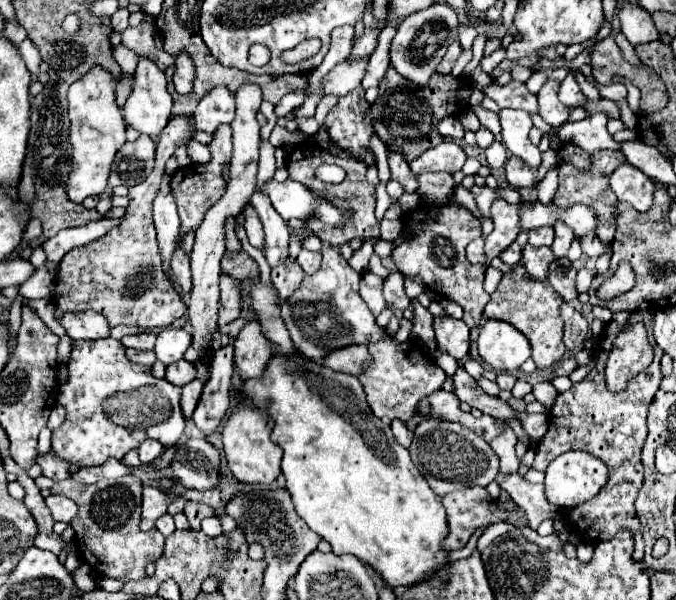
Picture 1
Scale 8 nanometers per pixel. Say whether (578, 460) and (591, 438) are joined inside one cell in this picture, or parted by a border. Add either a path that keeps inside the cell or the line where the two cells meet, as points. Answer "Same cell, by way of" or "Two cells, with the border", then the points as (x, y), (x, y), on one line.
Two cells, with the border (545, 472), (548, 465), (562, 453), (575, 450), (587, 451), (599, 457), (603, 464), (608, 466), (609, 479), (599, 494)

